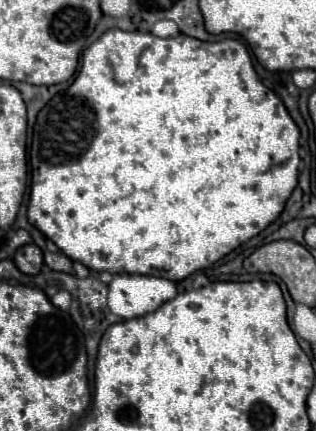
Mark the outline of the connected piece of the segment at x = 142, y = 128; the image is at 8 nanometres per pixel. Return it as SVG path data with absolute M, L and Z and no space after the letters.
M108 29L98 41L94 41L84 51L82 69L72 81L72 85L64 93L52 97L52 101L38 113L34 131L38 133L32 137L30 147L32 187L28 219L48 239L52 239L64 255L68 255L72 261L84 263L96 273L140 273L164 277L170 281L182 281L188 275L216 263L232 249L266 229L284 211L288 197L298 185L300 129L292 121L280 97L268 87L264 87L264 83L258 79L248 49L236 39L210 43L182 33L176 37L162 39L152 33L126 33L122 29Z

